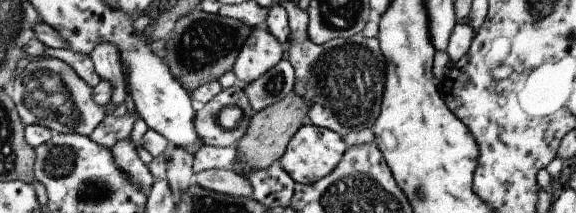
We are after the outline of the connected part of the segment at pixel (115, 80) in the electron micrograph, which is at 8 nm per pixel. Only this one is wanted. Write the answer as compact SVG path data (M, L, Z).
M103 43L96 45L90 56L99 77L112 85L111 101L116 106L123 104L129 93L119 50L112 43Z

